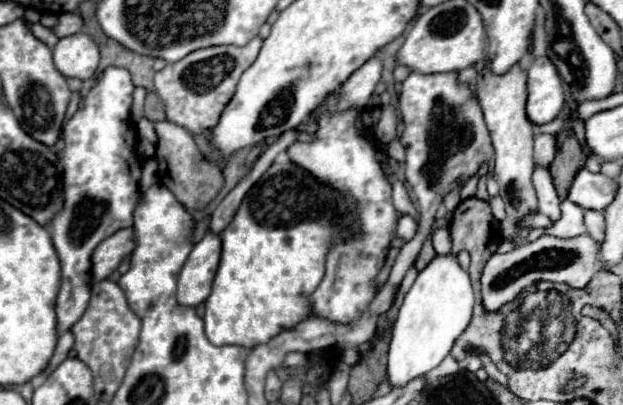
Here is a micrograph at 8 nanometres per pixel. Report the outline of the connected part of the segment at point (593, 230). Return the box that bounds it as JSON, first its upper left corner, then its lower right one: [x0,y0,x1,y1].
[585,211,605,241]

